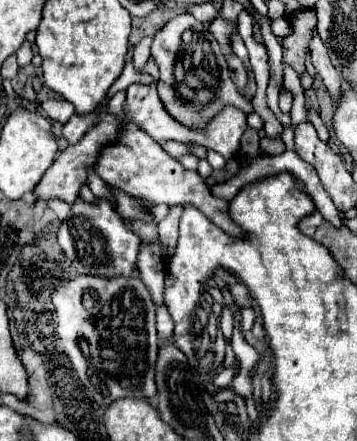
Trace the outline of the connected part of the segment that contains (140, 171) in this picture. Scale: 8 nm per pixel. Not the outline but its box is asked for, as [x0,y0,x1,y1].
[96,90,244,238]

